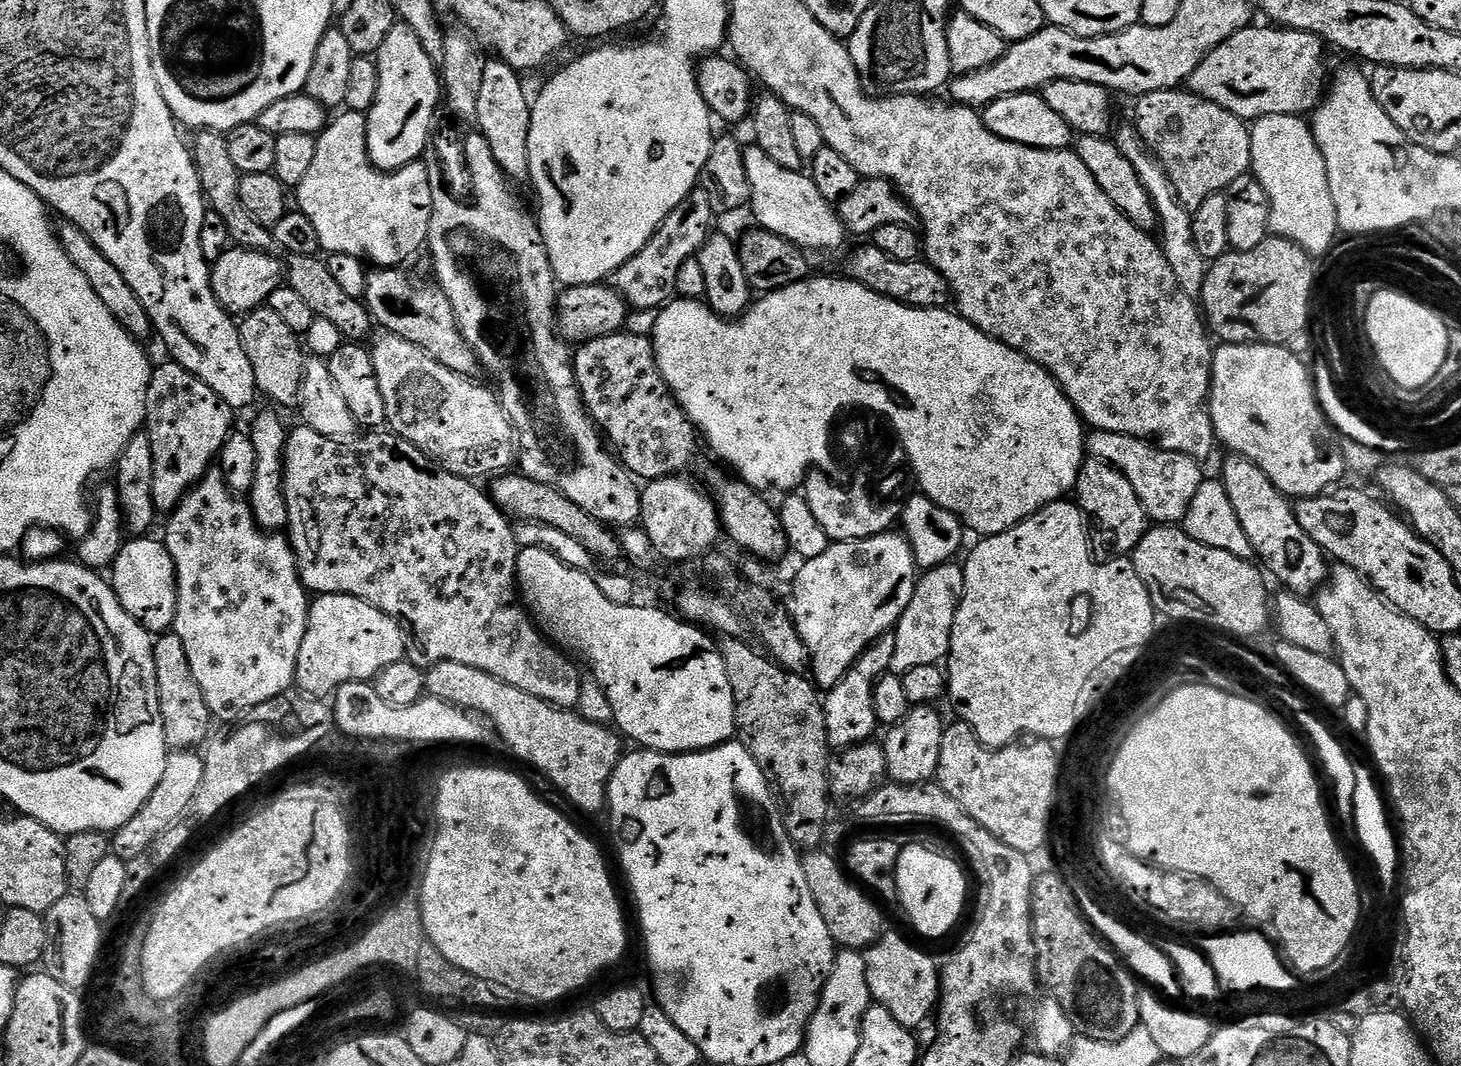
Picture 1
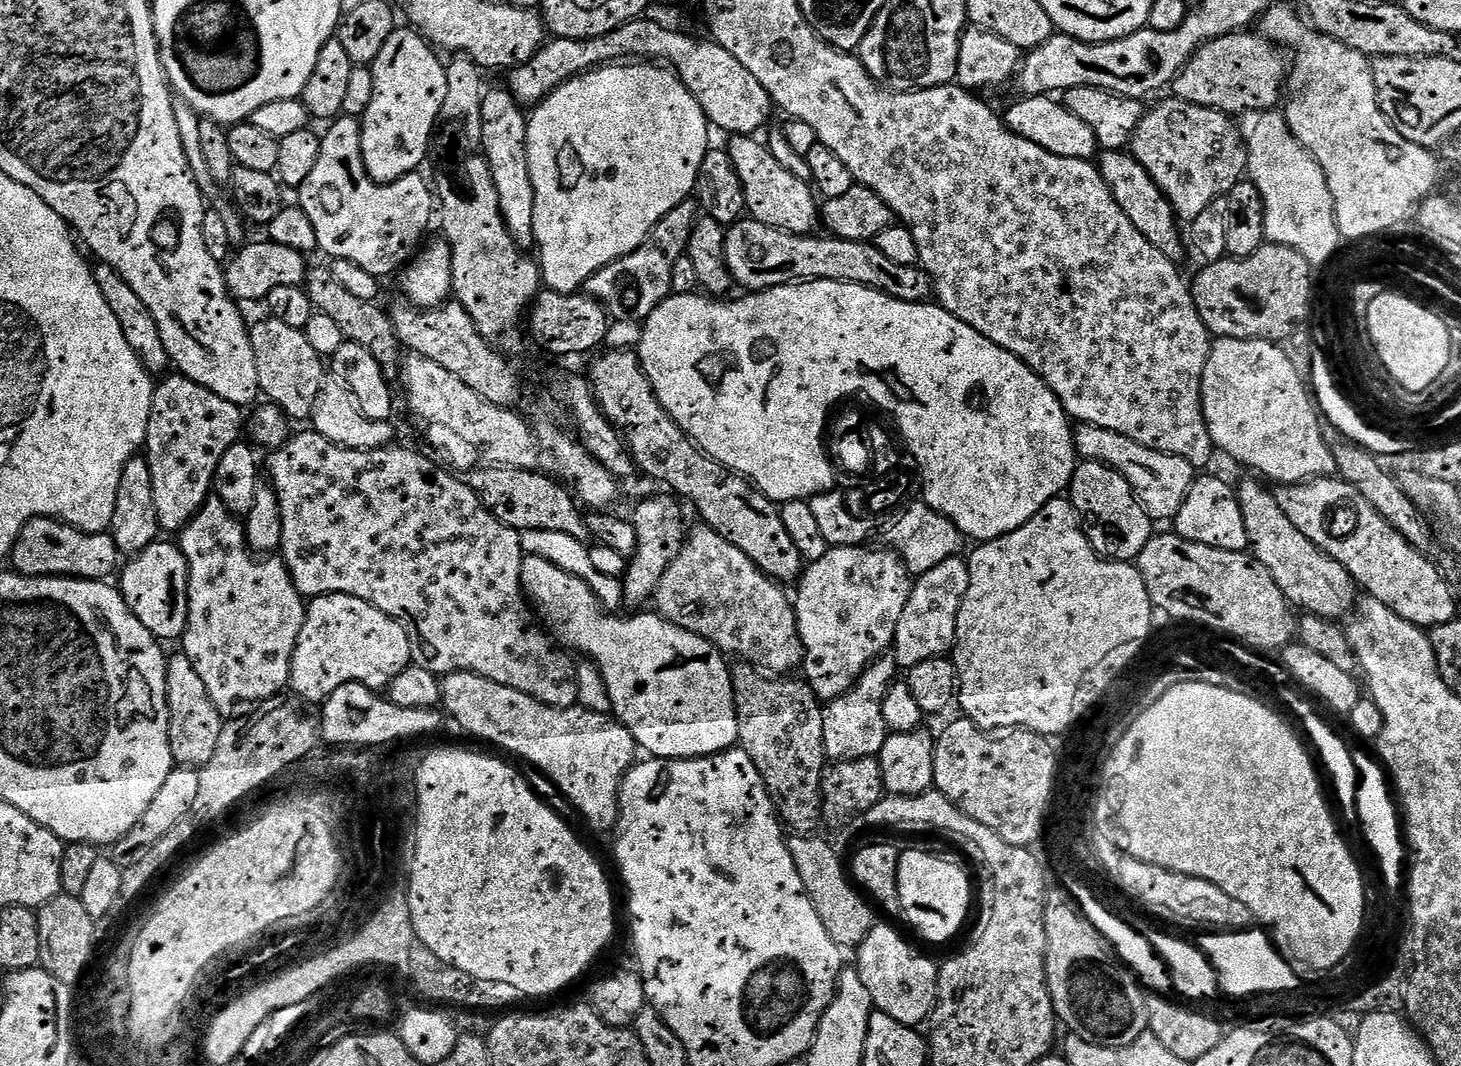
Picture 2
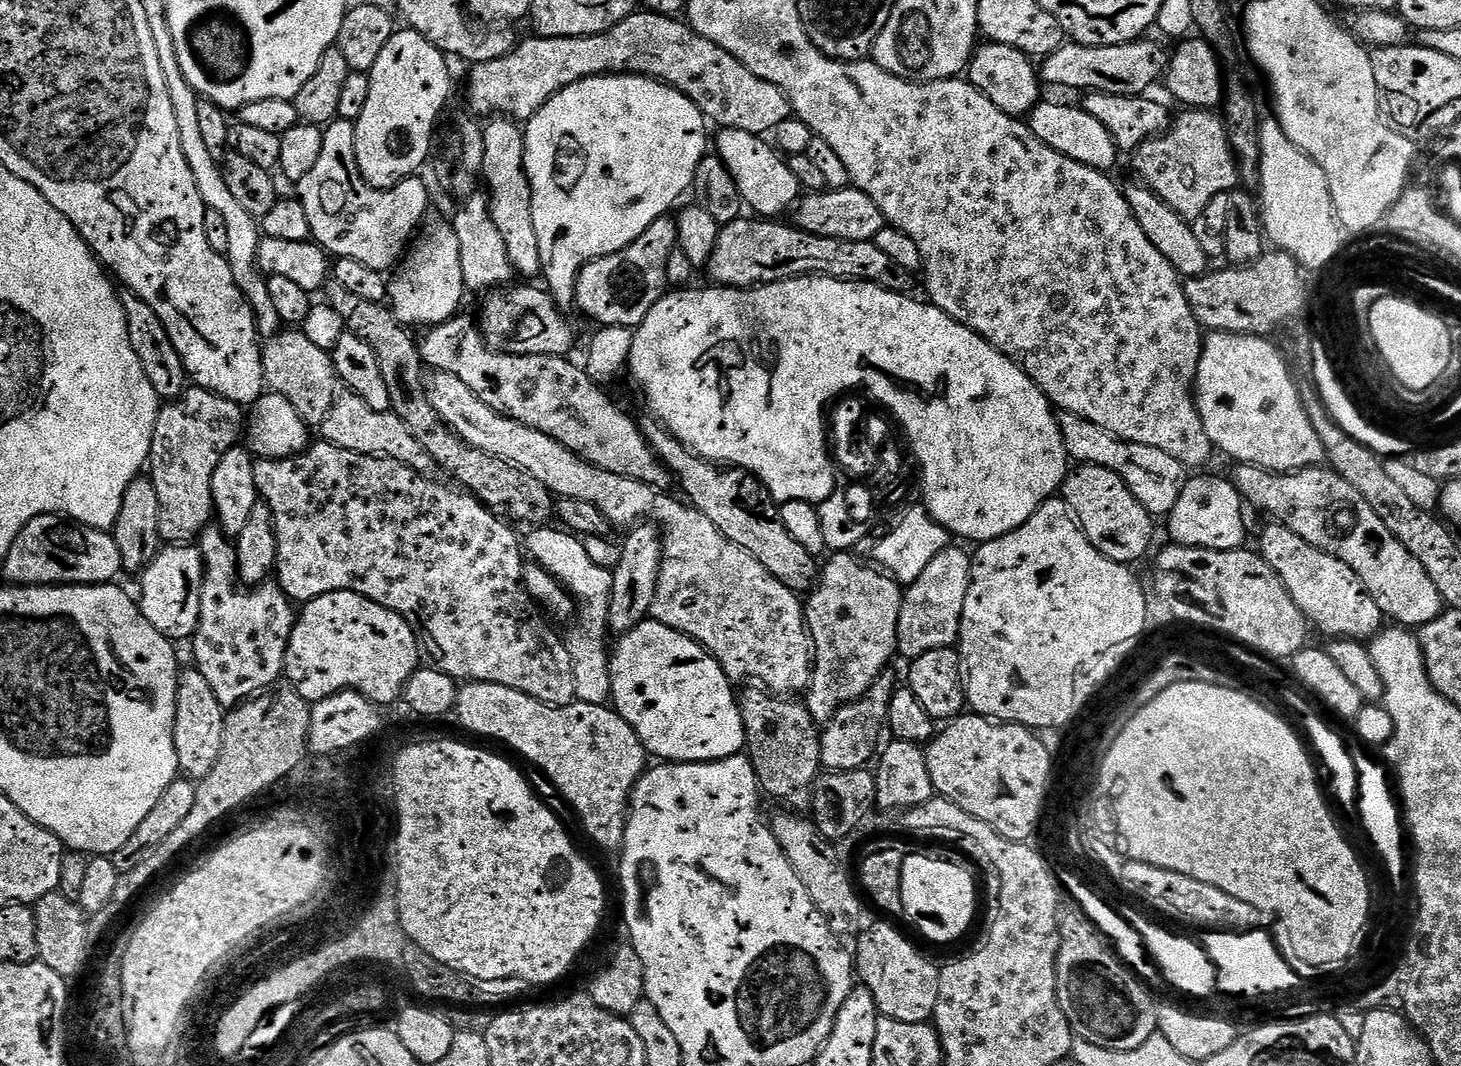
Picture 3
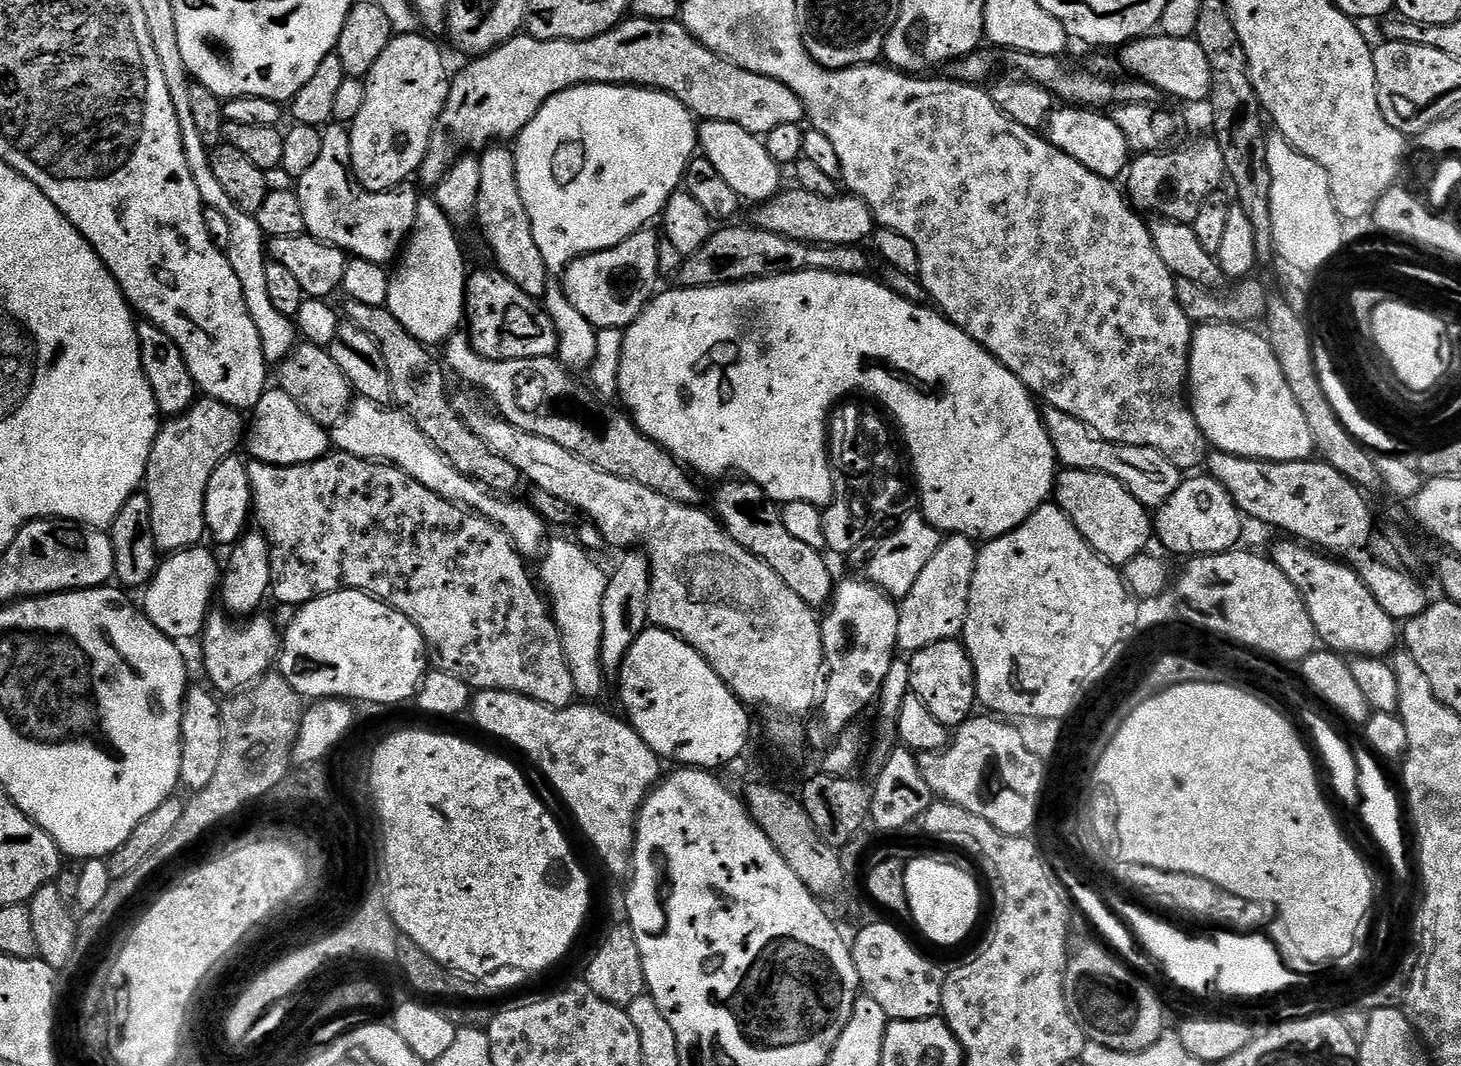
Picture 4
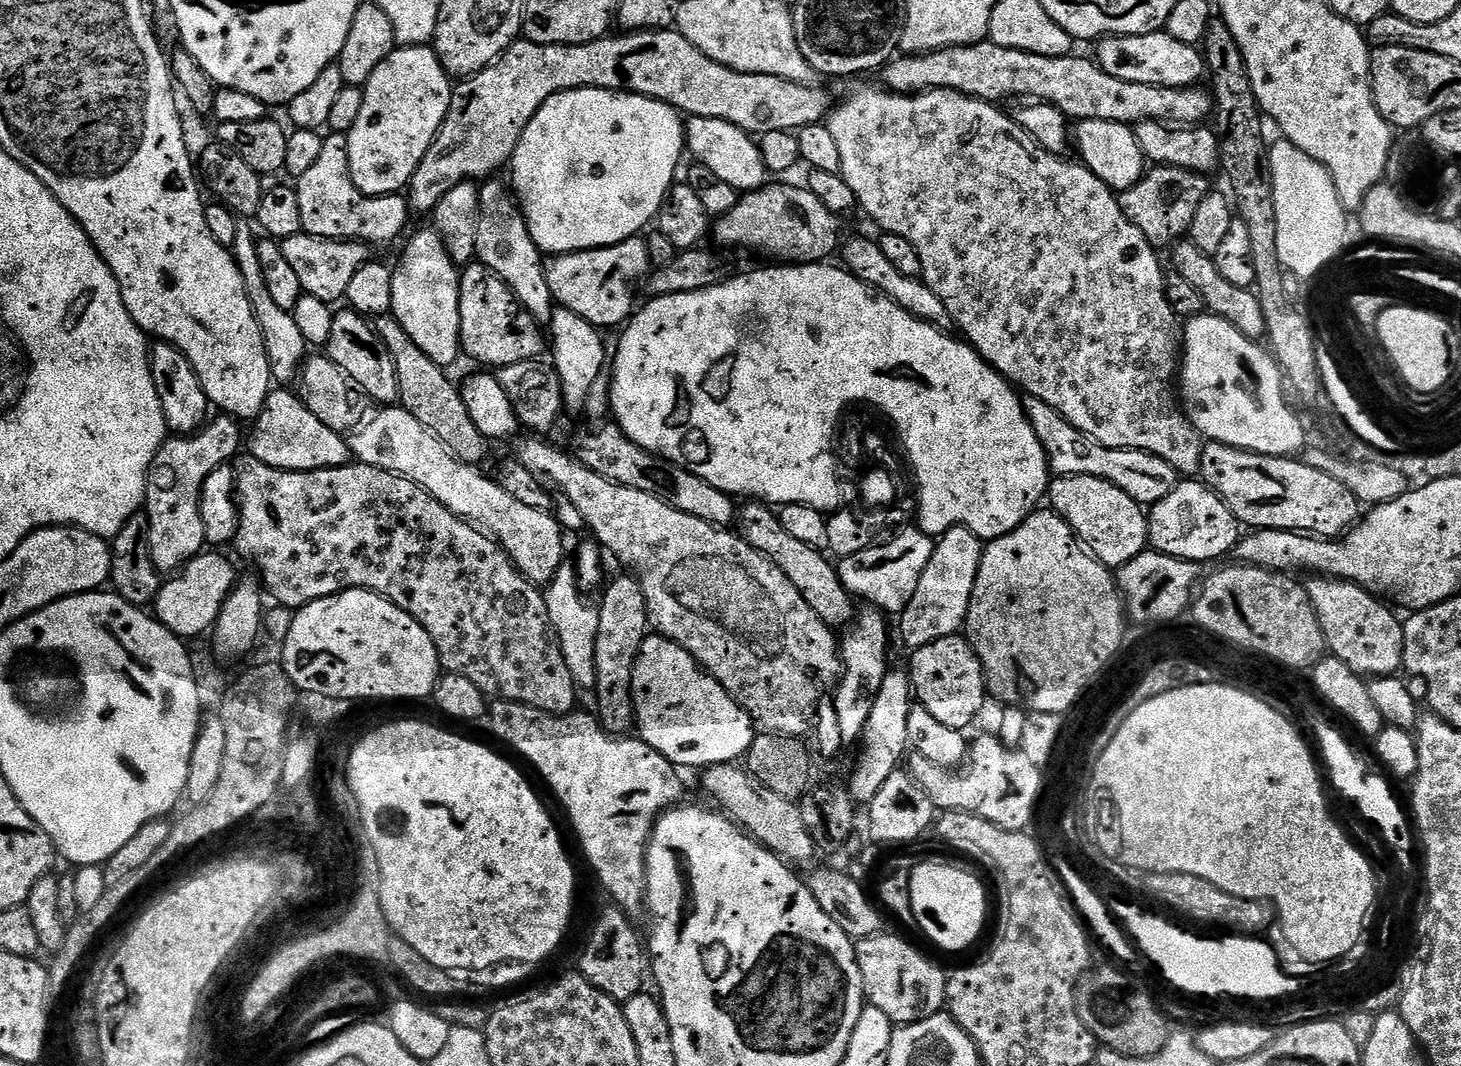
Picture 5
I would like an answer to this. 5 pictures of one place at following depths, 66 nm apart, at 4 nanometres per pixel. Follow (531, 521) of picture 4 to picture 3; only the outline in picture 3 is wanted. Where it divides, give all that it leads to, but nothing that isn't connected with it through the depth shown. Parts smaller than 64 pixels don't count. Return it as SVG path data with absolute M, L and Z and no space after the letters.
M337 395L336 404L324 419L322 431L324 431L323 439L327 443L338 446L342 450L397 460L403 464L409 464L416 472L428 474L433 471L434 465L430 454L426 454L422 442L418 442L418 438L414 438L414 434L406 426L406 422L402 422L402 418L398 418L396 412L370 410L370 406L366 406L366 402L362 402L362 398L357 396Z

